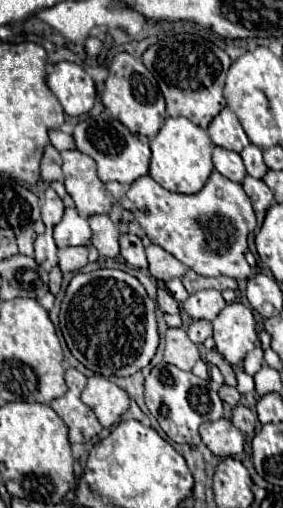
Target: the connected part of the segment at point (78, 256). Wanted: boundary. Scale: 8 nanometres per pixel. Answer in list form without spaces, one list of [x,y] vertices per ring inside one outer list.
[[[80,245],[80,247],[64,247],[64,249],[58,249],[58,259],[60,259],[58,265],[60,265],[62,273],[80,271],[88,263],[88,247]]]

